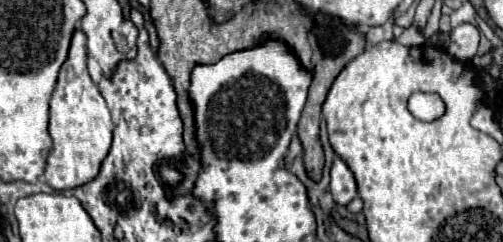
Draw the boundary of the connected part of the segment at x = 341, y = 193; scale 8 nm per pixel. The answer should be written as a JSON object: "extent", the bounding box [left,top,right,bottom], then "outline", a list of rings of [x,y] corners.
{"extent":[331,157,357,205],"outline":[[[341,157],[333,159],[333,167],[331,167],[331,195],[333,195],[335,203],[339,203],[339,205],[347,205],[353,197],[357,197],[355,177],[349,171],[349,167],[343,163]]]}

